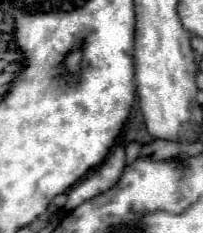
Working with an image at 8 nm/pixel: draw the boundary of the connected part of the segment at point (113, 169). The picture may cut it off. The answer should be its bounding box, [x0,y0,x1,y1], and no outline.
[64,145,124,211]

